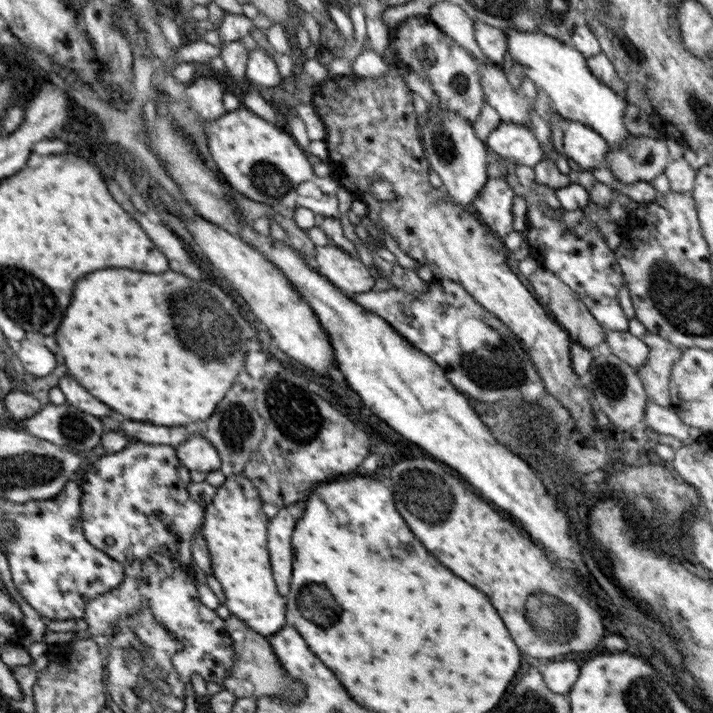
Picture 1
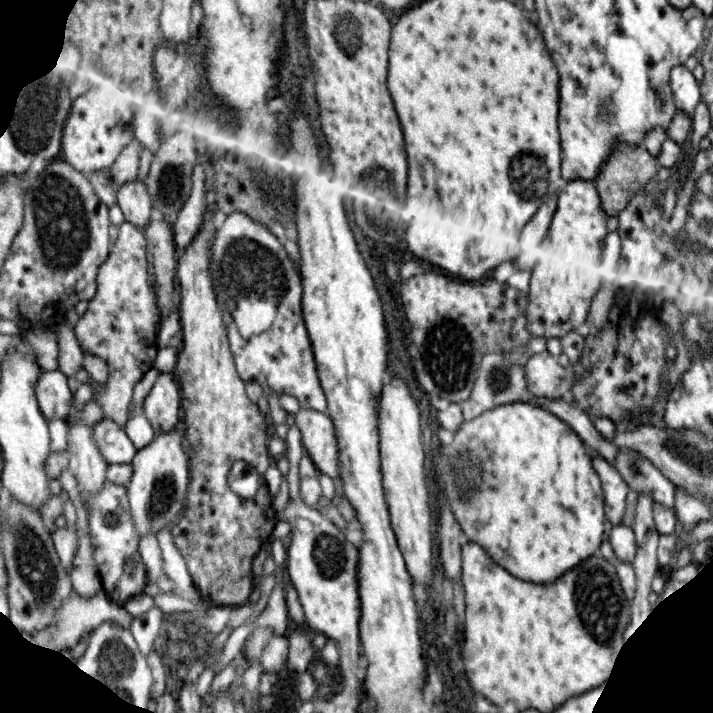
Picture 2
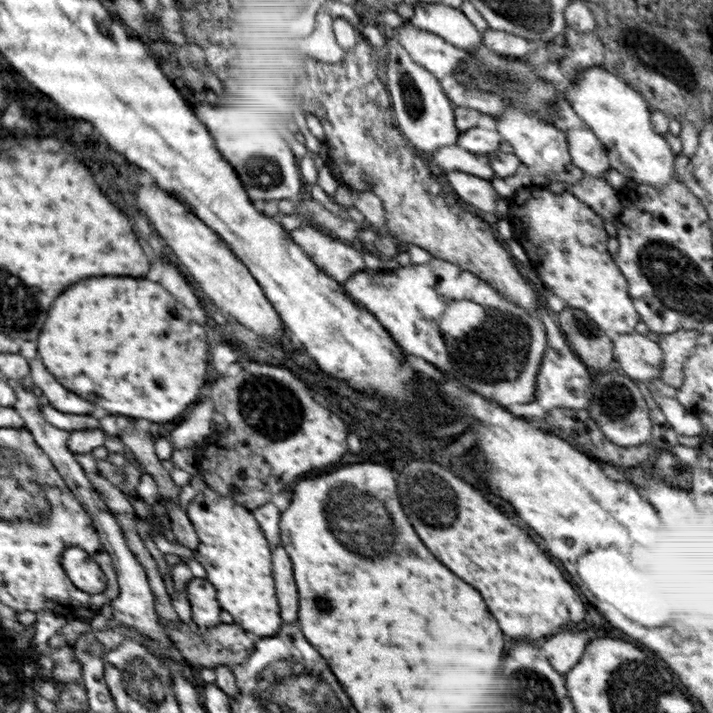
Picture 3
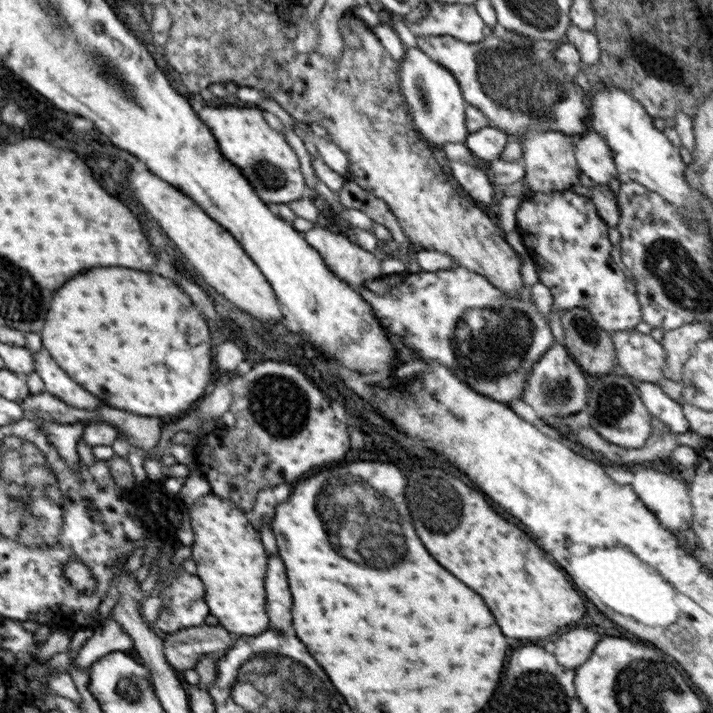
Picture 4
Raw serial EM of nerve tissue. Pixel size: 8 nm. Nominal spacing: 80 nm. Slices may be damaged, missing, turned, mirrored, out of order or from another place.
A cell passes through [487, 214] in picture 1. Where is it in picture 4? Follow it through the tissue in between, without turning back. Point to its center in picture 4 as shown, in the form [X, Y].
[473, 180]

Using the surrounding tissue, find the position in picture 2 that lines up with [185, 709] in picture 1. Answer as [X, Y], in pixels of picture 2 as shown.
[697, 167]

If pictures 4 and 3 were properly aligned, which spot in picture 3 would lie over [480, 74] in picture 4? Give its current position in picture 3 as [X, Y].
[463, 71]

